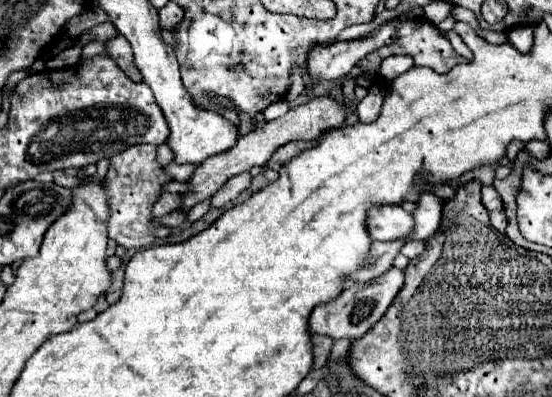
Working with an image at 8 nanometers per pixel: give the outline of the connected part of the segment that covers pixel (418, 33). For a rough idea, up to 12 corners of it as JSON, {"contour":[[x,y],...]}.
{"contour":[[425,18],[399,22],[397,40],[359,66],[379,70],[383,58],[413,56],[417,66],[447,72],[465,62]]}

